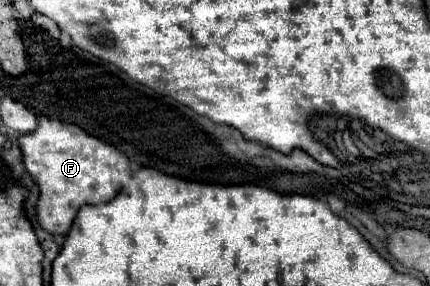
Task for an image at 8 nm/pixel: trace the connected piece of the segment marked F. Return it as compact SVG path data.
M45 115L37 119L35 131L19 137L19 149L27 173L39 187L35 203L37 221L45 231L57 235L67 235L69 223L81 205L99 205L109 201L131 175L129 159L119 149L85 133L73 123L63 123Z

